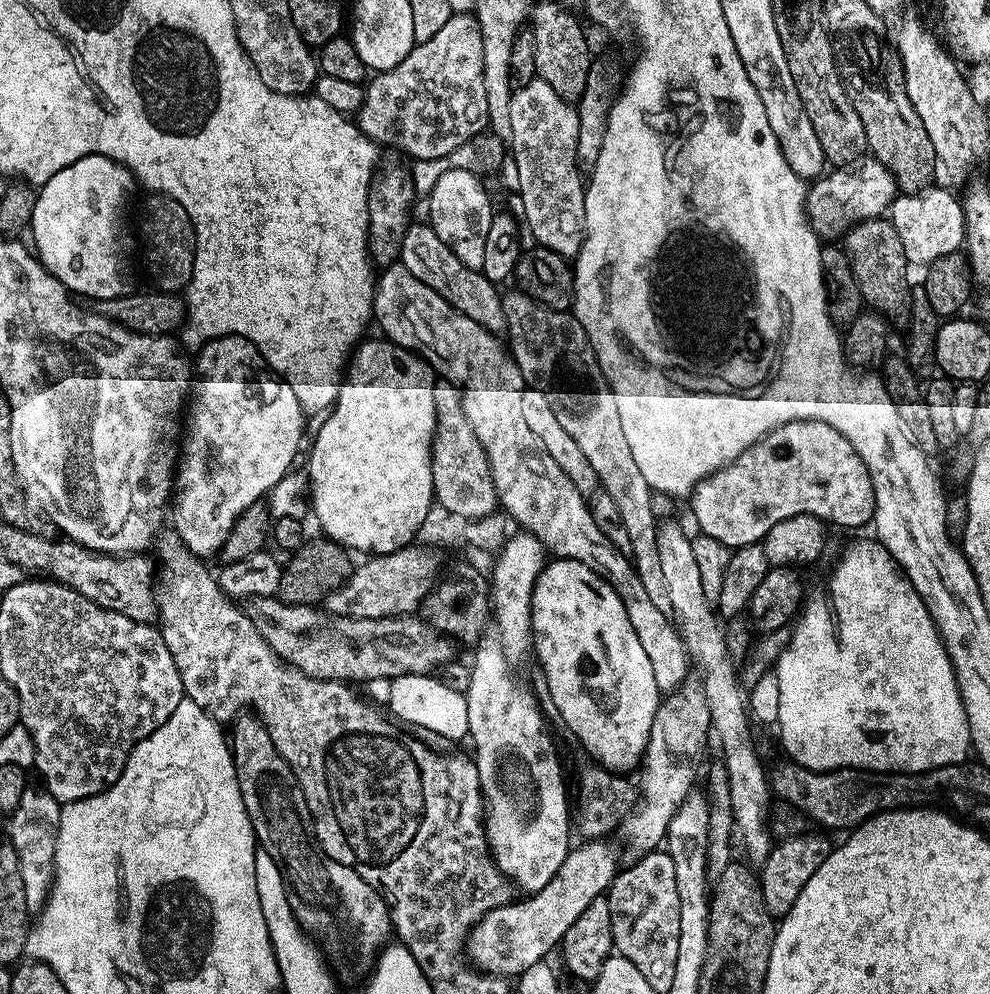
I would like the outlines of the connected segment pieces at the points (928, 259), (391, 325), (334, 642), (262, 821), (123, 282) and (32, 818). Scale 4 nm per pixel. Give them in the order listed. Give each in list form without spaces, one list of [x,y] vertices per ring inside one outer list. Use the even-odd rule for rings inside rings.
[[[929,186],[923,188],[921,192],[897,195],[890,205],[892,225],[894,230],[898,230],[898,238],[902,238],[902,250],[906,250],[906,258],[909,265],[912,266],[933,264],[938,258],[942,258],[946,254],[961,251],[964,243],[964,205],[954,193],[936,187]]]
[[[404,264],[387,265],[381,272],[384,273],[381,276],[379,273],[372,293],[375,323],[376,320],[380,323],[384,331],[381,333],[393,344],[407,348],[437,377],[460,389],[462,410],[466,410],[466,418],[490,462],[499,507],[515,523],[517,520],[523,531],[538,537],[553,557],[582,562],[616,591],[626,606],[638,642],[642,642],[642,650],[650,658],[650,666],[654,666],[654,678],[661,693],[675,691],[690,672],[683,639],[669,613],[658,610],[650,602],[650,594],[646,594],[646,586],[642,586],[642,578],[638,578],[631,559],[598,530],[585,493],[578,491],[574,482],[562,474],[562,466],[534,438],[522,411],[524,376],[505,341],[497,333],[487,332],[474,318],[466,318],[466,314],[454,310],[442,294],[430,290],[426,282],[418,282]]]
[[[258,596],[246,608],[248,617],[254,622],[258,634],[266,638],[274,654],[285,660],[288,667],[297,668],[299,672],[315,680],[367,682],[374,678],[393,681],[397,676],[427,676],[452,662],[457,655],[455,654],[457,645],[416,614],[355,620],[349,616],[335,617],[324,610],[319,612],[320,610],[319,607],[310,604],[293,604],[276,596]]]
[[[255,714],[237,715],[231,728],[230,747],[232,750],[232,760],[236,763],[236,777],[242,790],[242,802],[248,811],[252,829],[256,831],[259,847],[262,849],[263,855],[264,852],[268,855],[265,857],[269,861],[275,863],[284,858],[286,864],[290,864],[292,872],[302,874],[300,866],[308,864],[308,858],[304,858],[304,856],[308,856],[310,852],[314,852],[312,848],[308,848],[308,844],[306,844],[304,838],[314,838],[314,836],[310,831],[312,814],[308,811],[308,803],[306,802],[304,791],[298,782],[298,778],[289,764],[280,757],[280,752],[274,746],[270,734],[266,730],[264,721],[259,716]]]
[[[87,156],[58,170],[54,178],[39,185],[30,225],[31,243],[45,270],[58,278],[58,282],[62,282],[69,293],[77,297],[89,296],[93,302],[99,302],[126,296],[133,287],[132,276],[128,273],[128,260],[124,257],[124,211],[128,208],[132,184],[134,177],[130,168],[105,156]]]
[[[30,786],[22,790],[22,802],[18,802],[18,810],[10,813],[9,820],[12,821],[8,824],[7,839],[18,854],[26,902],[32,910],[43,909],[48,903],[48,894],[52,891],[52,881],[56,874],[56,839],[60,829],[61,807],[60,801],[55,800],[47,788]]]

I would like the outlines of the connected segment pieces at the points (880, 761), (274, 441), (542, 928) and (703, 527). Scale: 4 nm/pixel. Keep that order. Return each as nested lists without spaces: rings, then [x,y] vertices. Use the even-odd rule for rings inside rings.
[[[875,538],[858,541],[841,558],[840,565],[833,570],[832,577],[828,580],[828,597],[817,604],[810,604],[803,609],[788,648],[774,665],[779,692],[776,724],[778,729],[780,728],[780,742],[784,746],[785,754],[788,755],[785,757],[791,763],[801,764],[803,768],[815,772],[831,772],[834,768],[862,768],[866,772],[929,772],[947,764],[965,763],[970,756],[972,735],[960,697],[960,688],[956,684],[956,671],[952,669],[952,659],[948,657],[948,651],[940,641],[940,631],[932,621],[932,615],[925,606],[924,599],[901,572],[890,550],[886,550],[886,546],[882,546]]]
[[[217,336],[199,349],[197,356],[200,357],[194,360],[194,383],[190,389],[182,459],[174,477],[174,531],[195,556],[208,558],[211,552],[219,553],[223,549],[236,519],[247,508],[259,505],[275,484],[293,471],[300,452],[300,439],[306,436],[306,413],[294,390],[269,368],[260,349],[246,338]]]
[[[589,839],[581,848],[573,847],[566,862],[542,886],[540,892],[533,892],[521,904],[509,902],[501,908],[490,910],[472,927],[466,941],[466,956],[481,972],[505,978],[519,977],[521,972],[541,963],[552,947],[563,941],[565,934],[588,906],[599,896],[607,893],[616,879],[616,848],[607,839]]]
[[[817,420],[778,426],[725,468],[700,481],[690,503],[699,531],[718,538],[729,550],[761,543],[775,524],[798,514],[817,516],[840,528],[871,525],[876,514],[874,486],[862,458],[834,426]]]

